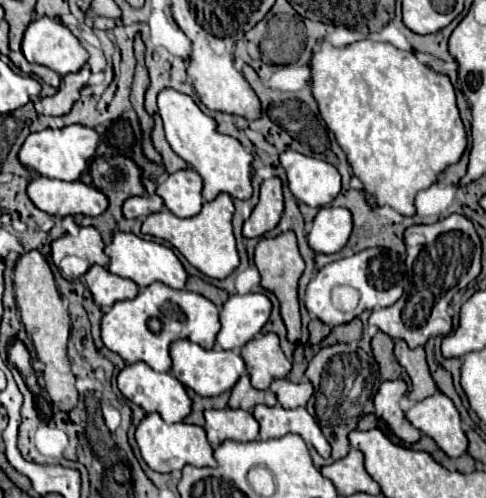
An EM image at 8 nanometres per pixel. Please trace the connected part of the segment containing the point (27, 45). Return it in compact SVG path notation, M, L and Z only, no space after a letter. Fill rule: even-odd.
M36 19L28 25L22 39L22 53L30 63L50 67L58 75L76 73L88 61L88 51L54 19Z

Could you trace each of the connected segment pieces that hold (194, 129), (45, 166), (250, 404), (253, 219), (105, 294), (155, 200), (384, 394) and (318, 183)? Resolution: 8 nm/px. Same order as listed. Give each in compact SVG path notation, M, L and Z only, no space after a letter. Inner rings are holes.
M174 89L160 91L158 109L160 109L160 117L164 121L166 139L168 139L170 147L188 165L192 165L198 171L198 175L204 179L202 195L206 201L216 199L220 193L230 193L236 199L250 199L252 197L252 185L250 185L252 155L234 137L220 135L216 131L214 119L204 115L188 95L178 93Z
M66 125L62 129L44 129L28 135L20 149L20 161L28 169L34 169L38 175L46 175L60 181L76 181L88 167L88 161L94 157L98 143L100 135L92 127Z
M244 373L236 387L232 389L230 393L230 401L228 401L228 407L232 409L254 409L258 403L264 403L264 405L276 405L276 395L272 395L270 389L266 391L258 391L250 385L250 377Z
M280 177L266 179L260 187L260 201L254 207L250 219L244 223L244 237L262 237L266 231L274 229L282 215L282 181Z
M92 265L82 280L102 309L110 309L114 303L130 301L138 295L138 287L132 283L132 279L112 275L106 267L100 265Z
M146 181L146 191L148 191L148 195L144 195L144 197L128 197L124 201L124 217L126 219L150 215L150 213L156 213L164 207L162 197L156 195L156 183L154 181Z
M402 379L384 381L374 395L376 415L388 423L388 427L406 443L416 443L420 439L420 431L406 419L400 409L400 399L406 393L406 383Z
M284 151L280 163L288 175L288 187L296 199L310 207L326 207L340 193L340 173L334 165L306 157L296 151Z

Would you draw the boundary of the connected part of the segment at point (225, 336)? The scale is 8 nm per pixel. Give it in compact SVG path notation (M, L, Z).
M264 293L232 295L220 311L222 329L216 343L222 349L240 349L266 325L272 303Z

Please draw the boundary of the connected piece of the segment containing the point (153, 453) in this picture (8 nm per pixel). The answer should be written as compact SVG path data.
M150 413L142 419L142 423L136 429L136 443L140 447L142 459L148 463L150 469L158 473L172 473L176 469L182 469L184 465L216 467L214 449L206 439L206 431L198 425L188 425L188 423L168 425L166 421L162 421L158 413Z

